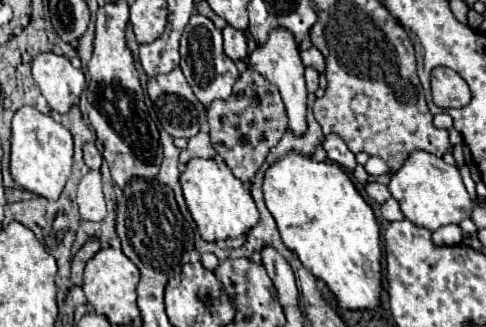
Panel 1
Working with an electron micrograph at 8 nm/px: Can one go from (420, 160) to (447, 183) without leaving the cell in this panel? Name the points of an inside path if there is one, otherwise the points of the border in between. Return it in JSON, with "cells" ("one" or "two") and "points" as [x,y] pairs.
{"cells":"one","points":[[427,180]]}

